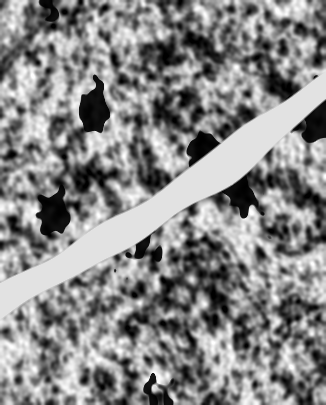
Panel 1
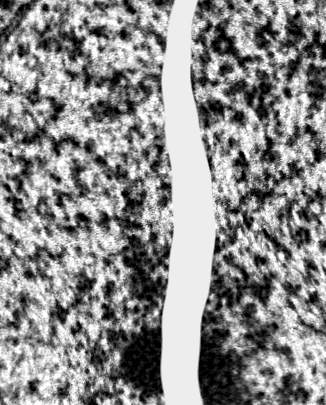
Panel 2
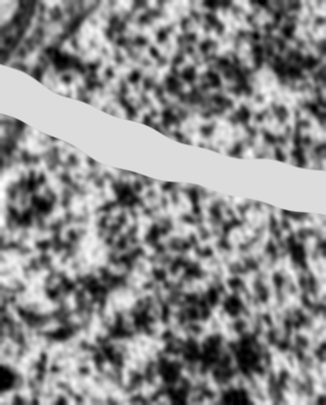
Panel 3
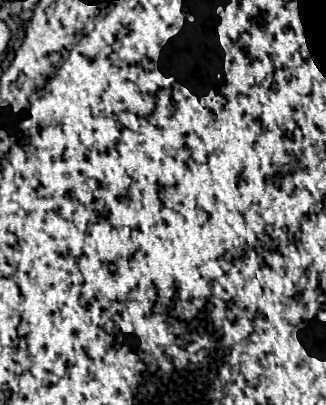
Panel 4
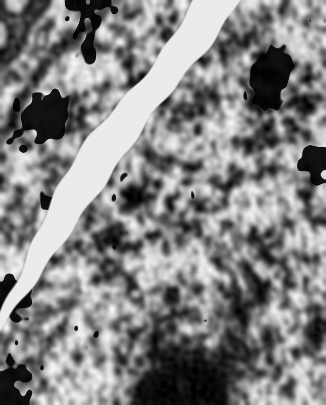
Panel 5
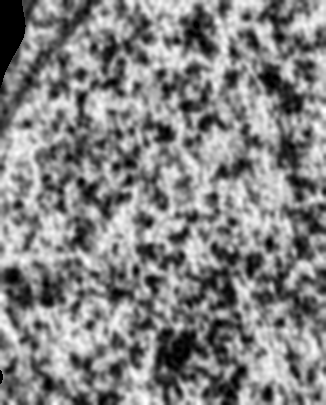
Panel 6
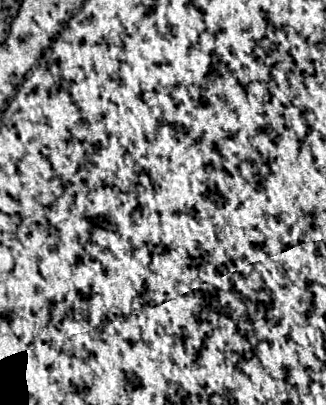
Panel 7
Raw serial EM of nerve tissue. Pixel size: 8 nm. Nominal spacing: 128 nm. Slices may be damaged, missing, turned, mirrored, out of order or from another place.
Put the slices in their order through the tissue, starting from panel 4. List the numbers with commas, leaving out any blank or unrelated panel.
4, 5, 2, 3, 6, 1, 7

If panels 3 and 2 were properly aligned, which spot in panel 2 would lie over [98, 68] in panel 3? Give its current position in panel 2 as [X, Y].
[60, 34]

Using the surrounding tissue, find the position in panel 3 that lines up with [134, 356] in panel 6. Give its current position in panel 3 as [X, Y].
[140, 384]

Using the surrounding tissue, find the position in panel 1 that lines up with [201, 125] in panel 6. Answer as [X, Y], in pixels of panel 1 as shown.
[181, 97]

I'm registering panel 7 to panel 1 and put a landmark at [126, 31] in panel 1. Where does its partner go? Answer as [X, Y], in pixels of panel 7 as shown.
[130, 77]

